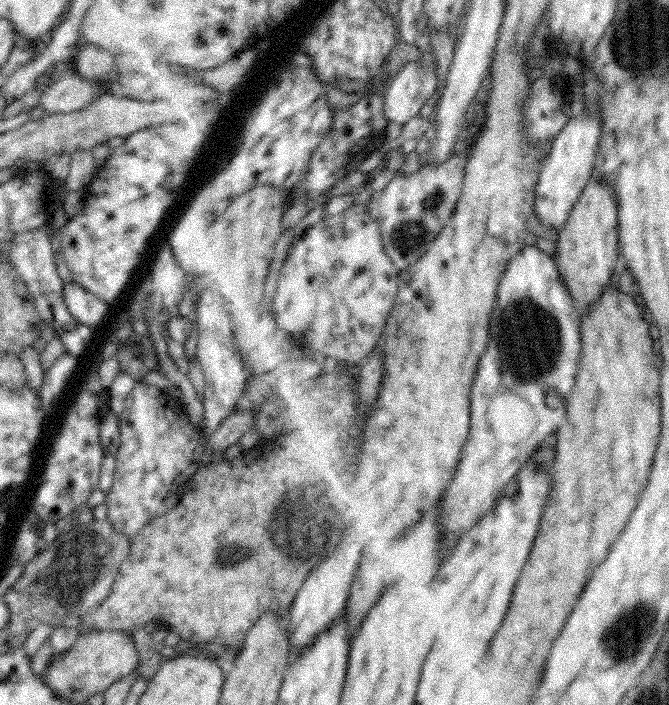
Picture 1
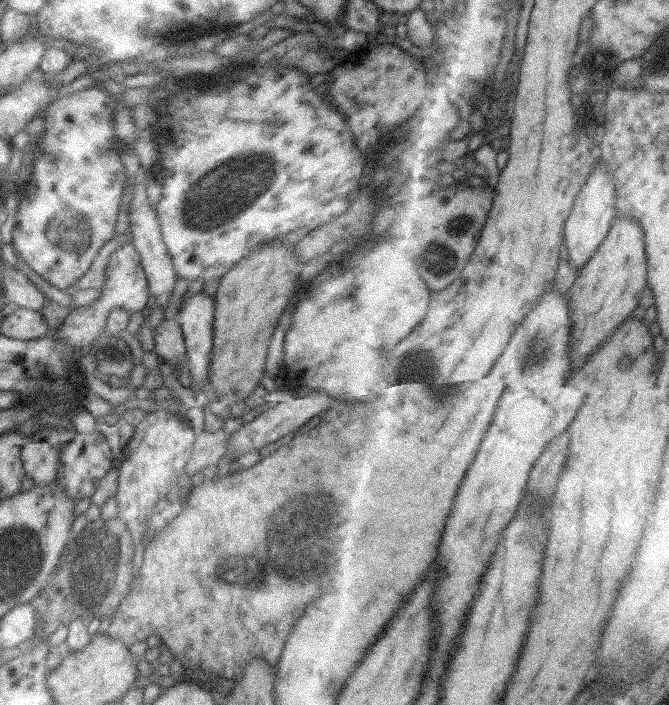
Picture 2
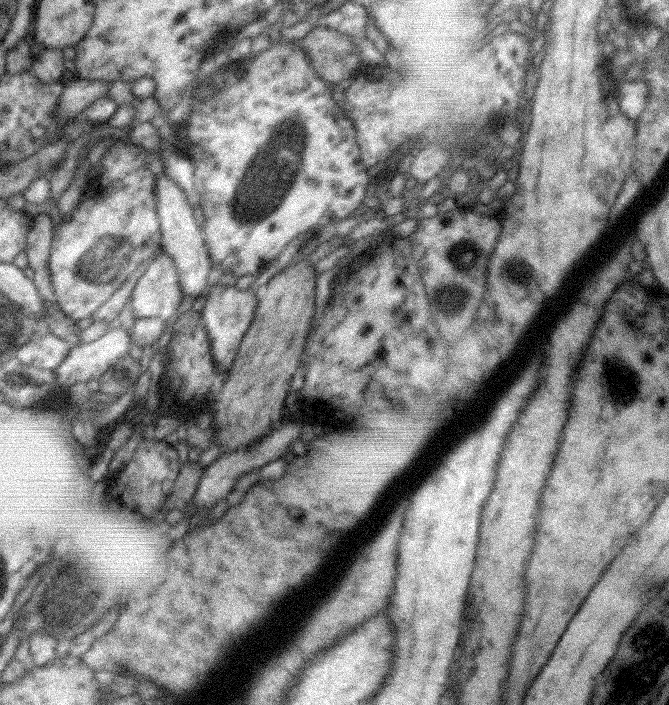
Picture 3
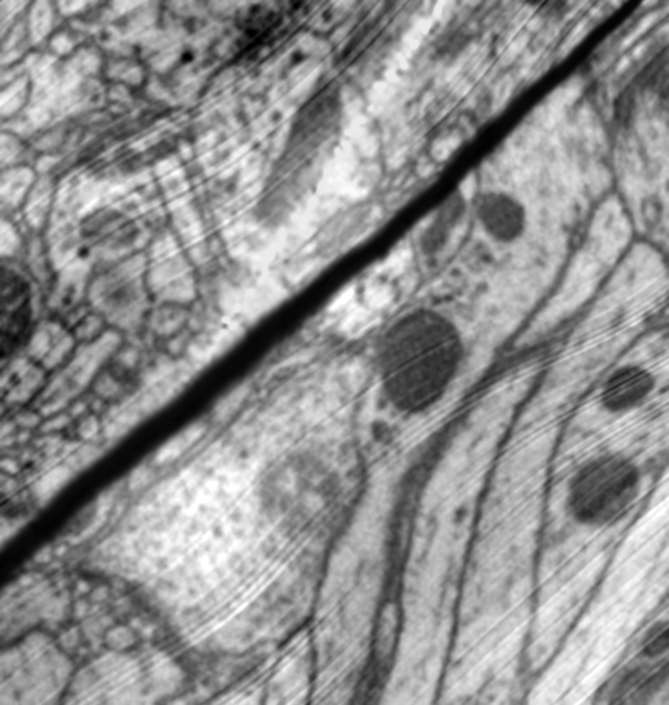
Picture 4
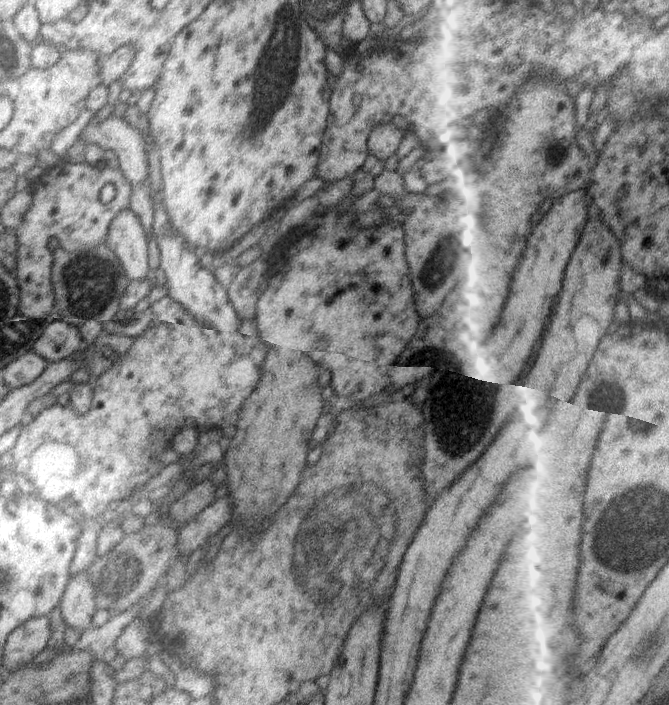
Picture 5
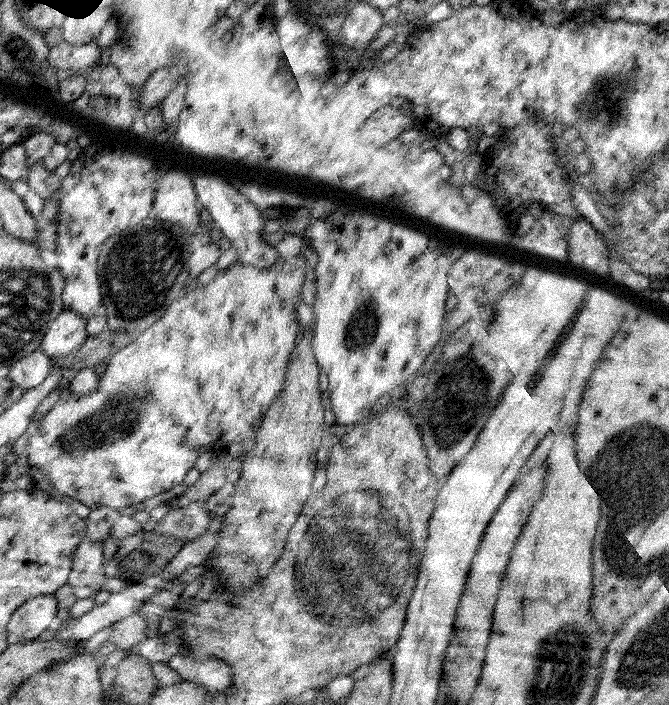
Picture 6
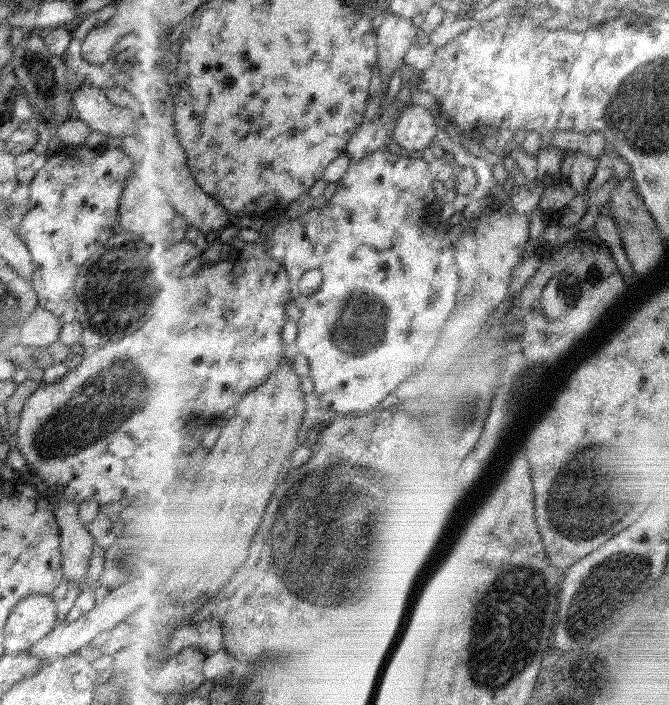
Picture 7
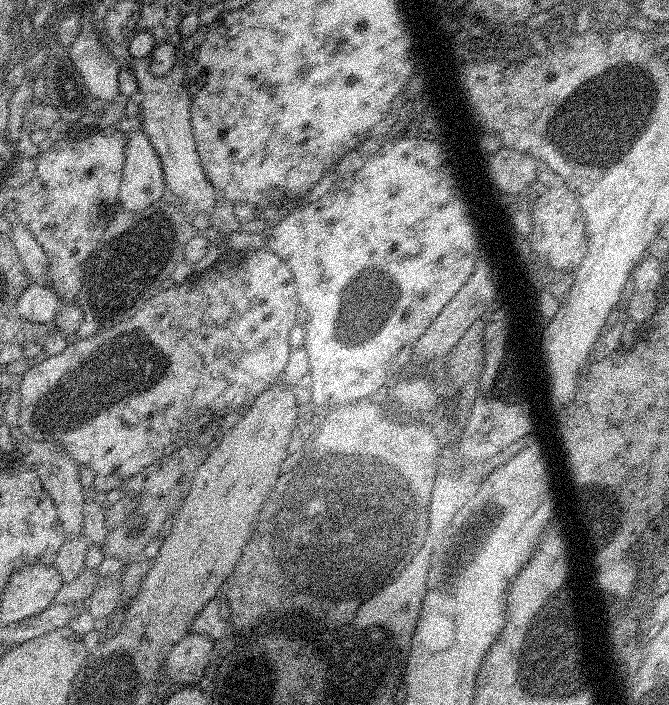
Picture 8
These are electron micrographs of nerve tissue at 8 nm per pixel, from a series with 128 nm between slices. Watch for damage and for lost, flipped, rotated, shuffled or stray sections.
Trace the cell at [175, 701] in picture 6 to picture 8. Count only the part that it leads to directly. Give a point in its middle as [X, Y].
[189, 661]

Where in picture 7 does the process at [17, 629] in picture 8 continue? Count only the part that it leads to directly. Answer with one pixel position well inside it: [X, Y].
[67, 639]

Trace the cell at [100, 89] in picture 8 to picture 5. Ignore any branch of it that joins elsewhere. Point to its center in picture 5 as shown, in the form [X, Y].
[113, 134]

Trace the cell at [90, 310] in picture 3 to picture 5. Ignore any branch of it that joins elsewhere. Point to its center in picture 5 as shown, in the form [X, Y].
[66, 215]

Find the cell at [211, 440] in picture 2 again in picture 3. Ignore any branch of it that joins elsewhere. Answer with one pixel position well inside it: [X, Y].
[183, 492]

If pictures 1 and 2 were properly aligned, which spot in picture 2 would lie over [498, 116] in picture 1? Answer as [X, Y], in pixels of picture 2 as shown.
[528, 141]

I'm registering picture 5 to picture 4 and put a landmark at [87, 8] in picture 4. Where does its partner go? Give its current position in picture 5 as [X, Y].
[68, 19]

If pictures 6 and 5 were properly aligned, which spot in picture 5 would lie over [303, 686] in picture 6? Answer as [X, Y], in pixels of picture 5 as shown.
[294, 675]

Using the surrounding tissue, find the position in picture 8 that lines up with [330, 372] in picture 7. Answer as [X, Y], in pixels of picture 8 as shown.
[329, 366]

